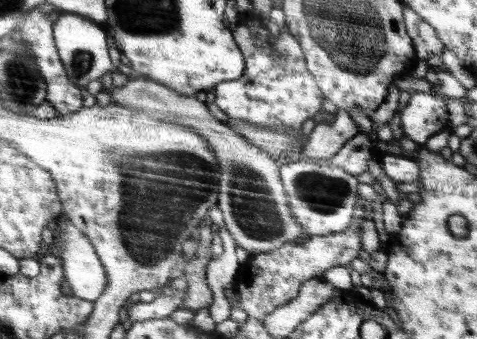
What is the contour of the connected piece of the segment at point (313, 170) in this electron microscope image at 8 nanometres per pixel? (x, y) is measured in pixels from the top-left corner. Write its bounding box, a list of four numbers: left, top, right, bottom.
[280,159,358,236]

